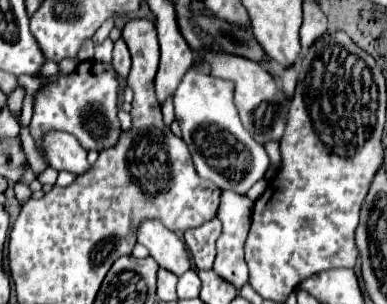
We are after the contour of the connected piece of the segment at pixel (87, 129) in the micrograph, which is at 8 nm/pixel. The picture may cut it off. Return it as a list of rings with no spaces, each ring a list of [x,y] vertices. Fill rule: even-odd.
[[[84,61],[78,63],[78,67],[64,77],[58,77],[44,87],[38,89],[34,95],[34,113],[30,123],[30,135],[34,137],[34,143],[48,165],[48,159],[42,151],[42,137],[38,137],[38,129],[64,129],[70,131],[80,145],[90,151],[104,151],[118,143],[122,129],[120,121],[116,117],[118,113],[118,73],[114,73],[112,63],[100,63],[100,61]]]

